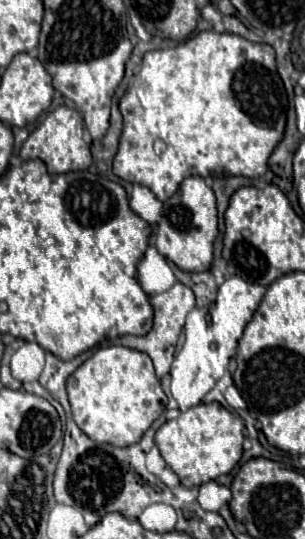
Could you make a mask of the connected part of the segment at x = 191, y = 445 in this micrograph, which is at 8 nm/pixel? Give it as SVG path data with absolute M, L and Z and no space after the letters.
M218 402L198 404L182 412L178 418L162 424L156 432L156 446L160 448L166 464L178 474L182 486L192 488L228 474L240 462L244 442L242 430L244 422L236 412L224 408Z

